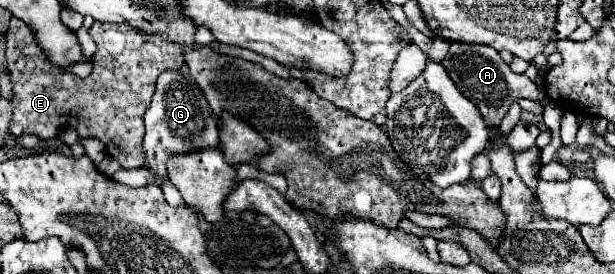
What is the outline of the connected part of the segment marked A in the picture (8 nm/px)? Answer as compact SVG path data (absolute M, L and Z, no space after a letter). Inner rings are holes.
M452 42L450 52L442 64L452 82L458 86L458 90L482 112L489 128L498 127L506 115L506 103L502 102L507 96L512 98L512 104L518 98L528 98L532 102L542 102L542 104L550 102L550 98L542 90L538 90L538 86L532 80L528 80L524 74L514 74L508 68L508 64L500 58L500 54L490 46Z

